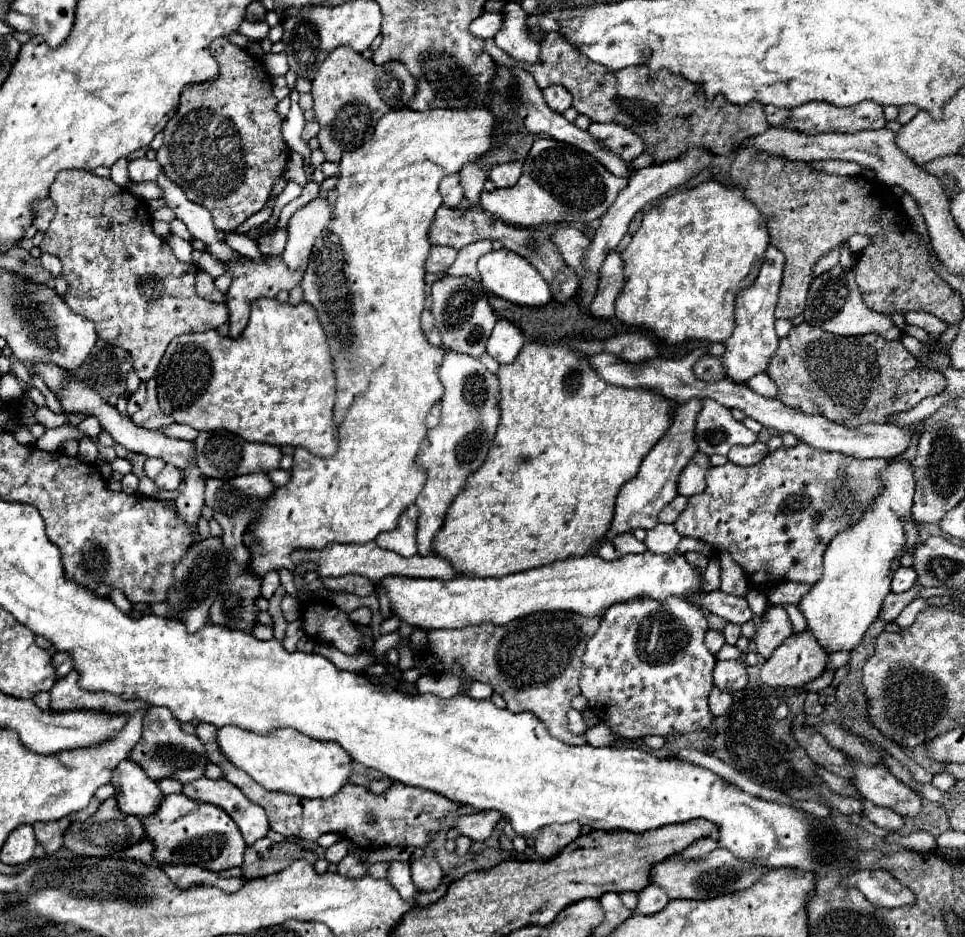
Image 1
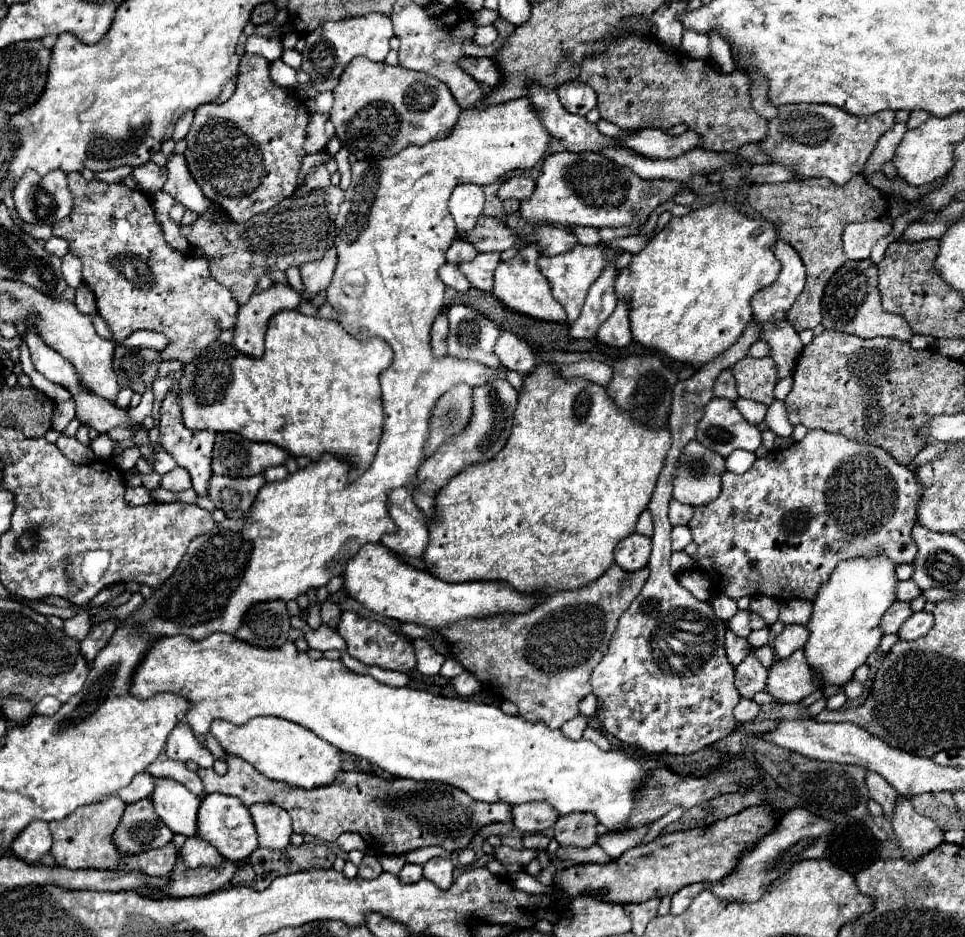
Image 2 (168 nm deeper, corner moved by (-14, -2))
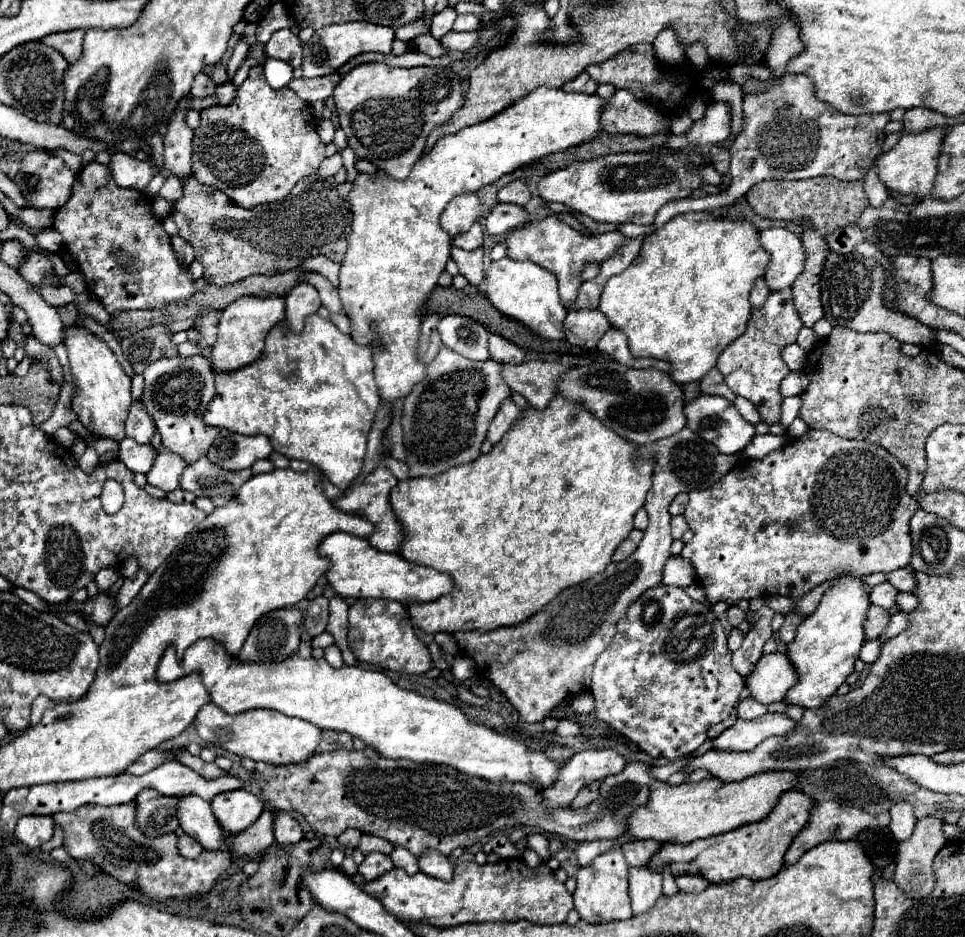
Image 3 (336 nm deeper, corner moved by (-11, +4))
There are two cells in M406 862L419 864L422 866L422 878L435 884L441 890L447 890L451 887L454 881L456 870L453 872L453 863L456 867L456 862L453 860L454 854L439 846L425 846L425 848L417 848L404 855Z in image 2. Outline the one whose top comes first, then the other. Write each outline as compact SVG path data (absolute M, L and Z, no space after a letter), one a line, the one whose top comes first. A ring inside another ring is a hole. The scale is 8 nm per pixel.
M425 846L425 848L417 848L417 850L407 852L407 854L405 854L404 857L406 858L406 862L419 864L420 866L423 866L431 858L439 857L448 860L453 859L454 854L445 850L441 846Z
M431 858L422 866L422 878L426 878L441 890L447 890L453 884L456 874L456 870L453 872L453 863L456 867L453 859Z

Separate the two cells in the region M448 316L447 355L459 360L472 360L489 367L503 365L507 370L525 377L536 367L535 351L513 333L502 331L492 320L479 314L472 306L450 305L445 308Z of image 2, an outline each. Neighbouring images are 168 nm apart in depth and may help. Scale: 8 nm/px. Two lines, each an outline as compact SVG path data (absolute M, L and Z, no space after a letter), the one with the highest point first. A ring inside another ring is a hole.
M450 305L445 311L449 326L447 355L499 367L501 362L494 347L502 330L472 306Z
M501 331L494 352L504 368L518 372L522 377L529 375L536 367L535 351L513 333Z

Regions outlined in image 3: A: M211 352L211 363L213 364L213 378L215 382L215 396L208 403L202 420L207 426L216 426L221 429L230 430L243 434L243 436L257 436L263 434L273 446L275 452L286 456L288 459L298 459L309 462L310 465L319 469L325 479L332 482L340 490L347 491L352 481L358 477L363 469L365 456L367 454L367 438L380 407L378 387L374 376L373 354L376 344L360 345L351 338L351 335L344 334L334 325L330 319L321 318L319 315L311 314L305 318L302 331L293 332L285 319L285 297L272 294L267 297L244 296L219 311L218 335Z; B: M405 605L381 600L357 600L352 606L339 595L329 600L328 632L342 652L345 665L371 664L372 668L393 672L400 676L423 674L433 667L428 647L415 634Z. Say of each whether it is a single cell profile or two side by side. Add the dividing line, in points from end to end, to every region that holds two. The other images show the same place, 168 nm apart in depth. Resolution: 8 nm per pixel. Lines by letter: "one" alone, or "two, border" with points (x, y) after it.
A: two, border (284, 319), (282, 318), (265, 335), (262, 353), (254, 361), (229, 371), (214, 370)
B: two, border (349, 606), (346, 642), (357, 662)

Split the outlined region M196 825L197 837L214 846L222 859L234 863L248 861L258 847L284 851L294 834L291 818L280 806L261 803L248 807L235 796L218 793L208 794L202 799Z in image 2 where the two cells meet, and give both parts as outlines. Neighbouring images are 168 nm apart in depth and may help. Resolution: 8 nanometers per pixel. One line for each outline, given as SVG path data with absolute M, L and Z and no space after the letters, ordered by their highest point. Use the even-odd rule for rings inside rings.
M218 793L205 796L199 807L196 825L198 825L197 837L214 846L224 860L234 863L248 861L251 853L258 848L256 827L249 807L243 805L243 801L235 796Z
M271 803L253 804L249 807L256 827L258 847L284 851L294 834L292 821L287 812Z

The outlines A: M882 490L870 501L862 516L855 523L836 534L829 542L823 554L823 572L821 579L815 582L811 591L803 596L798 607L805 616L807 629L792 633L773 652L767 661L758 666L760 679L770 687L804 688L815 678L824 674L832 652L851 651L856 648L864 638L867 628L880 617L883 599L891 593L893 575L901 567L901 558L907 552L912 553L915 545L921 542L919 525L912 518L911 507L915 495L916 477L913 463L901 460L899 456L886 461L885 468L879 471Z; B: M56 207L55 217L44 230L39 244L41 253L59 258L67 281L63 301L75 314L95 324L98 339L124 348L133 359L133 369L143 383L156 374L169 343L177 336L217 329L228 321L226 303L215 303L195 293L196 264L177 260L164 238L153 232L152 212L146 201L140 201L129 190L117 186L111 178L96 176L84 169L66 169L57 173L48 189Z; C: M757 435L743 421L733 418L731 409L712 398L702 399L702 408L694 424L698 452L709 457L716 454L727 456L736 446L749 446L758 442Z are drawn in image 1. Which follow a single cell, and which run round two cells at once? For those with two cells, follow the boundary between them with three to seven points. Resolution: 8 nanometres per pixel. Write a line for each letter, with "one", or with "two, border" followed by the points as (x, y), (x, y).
A: two, border (806, 629), (816, 641), (830, 653)
B: one
C: one

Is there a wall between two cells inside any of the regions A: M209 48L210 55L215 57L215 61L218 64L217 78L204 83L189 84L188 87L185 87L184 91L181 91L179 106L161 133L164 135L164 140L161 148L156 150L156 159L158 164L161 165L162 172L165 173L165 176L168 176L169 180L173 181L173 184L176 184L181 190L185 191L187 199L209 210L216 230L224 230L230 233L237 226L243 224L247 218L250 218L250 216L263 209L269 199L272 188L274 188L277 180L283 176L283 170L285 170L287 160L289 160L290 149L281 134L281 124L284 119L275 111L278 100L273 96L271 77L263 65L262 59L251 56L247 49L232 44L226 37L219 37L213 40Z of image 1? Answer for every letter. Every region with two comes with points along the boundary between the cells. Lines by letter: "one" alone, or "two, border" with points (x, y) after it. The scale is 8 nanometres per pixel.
A: one

